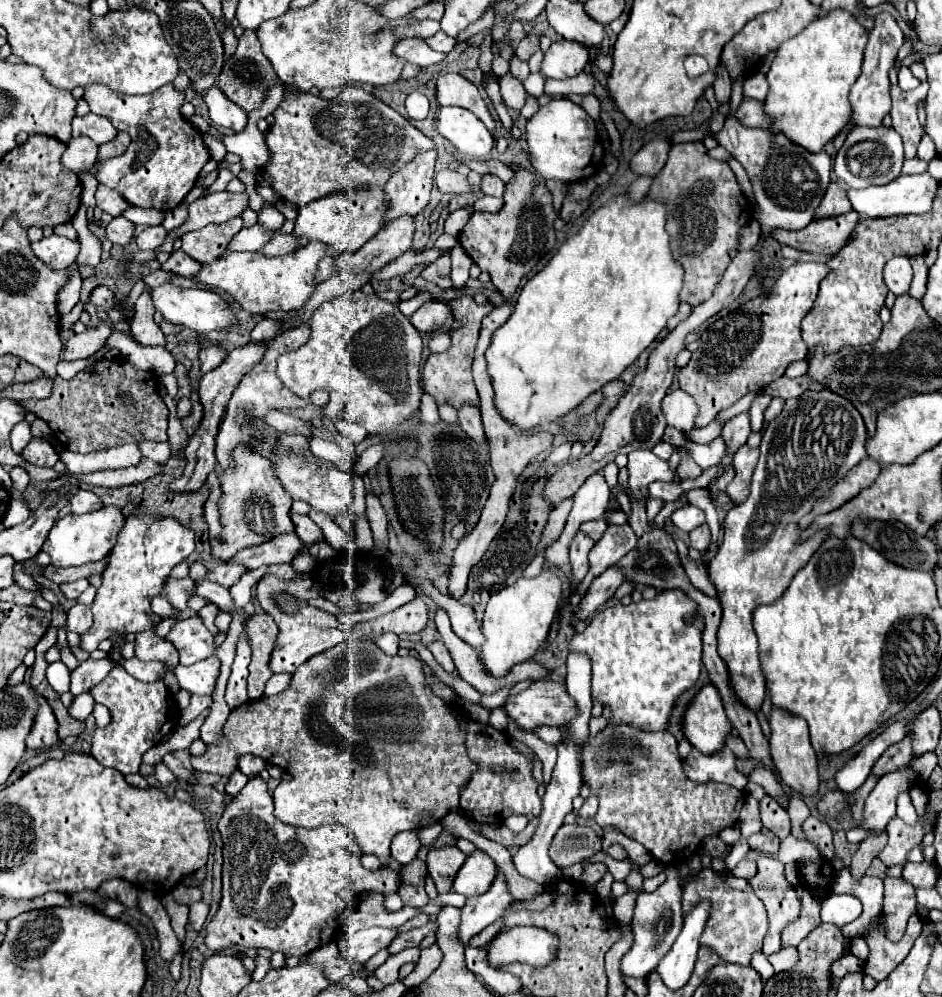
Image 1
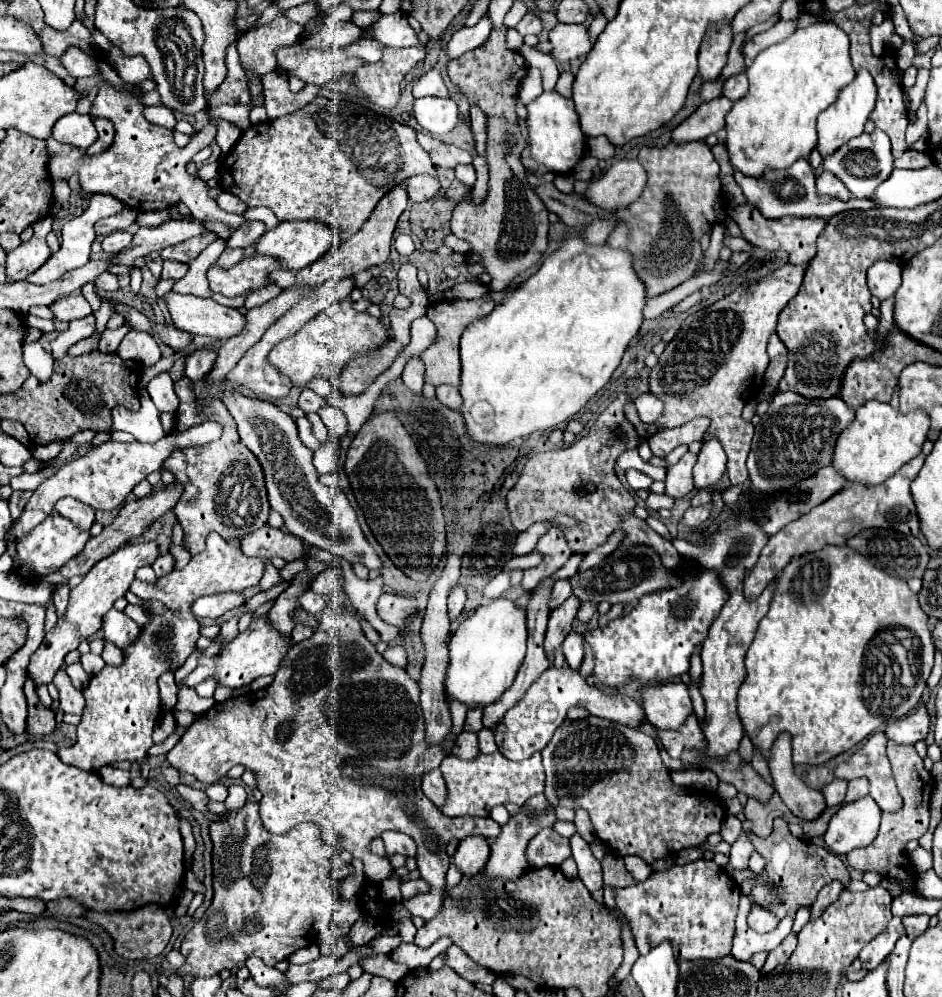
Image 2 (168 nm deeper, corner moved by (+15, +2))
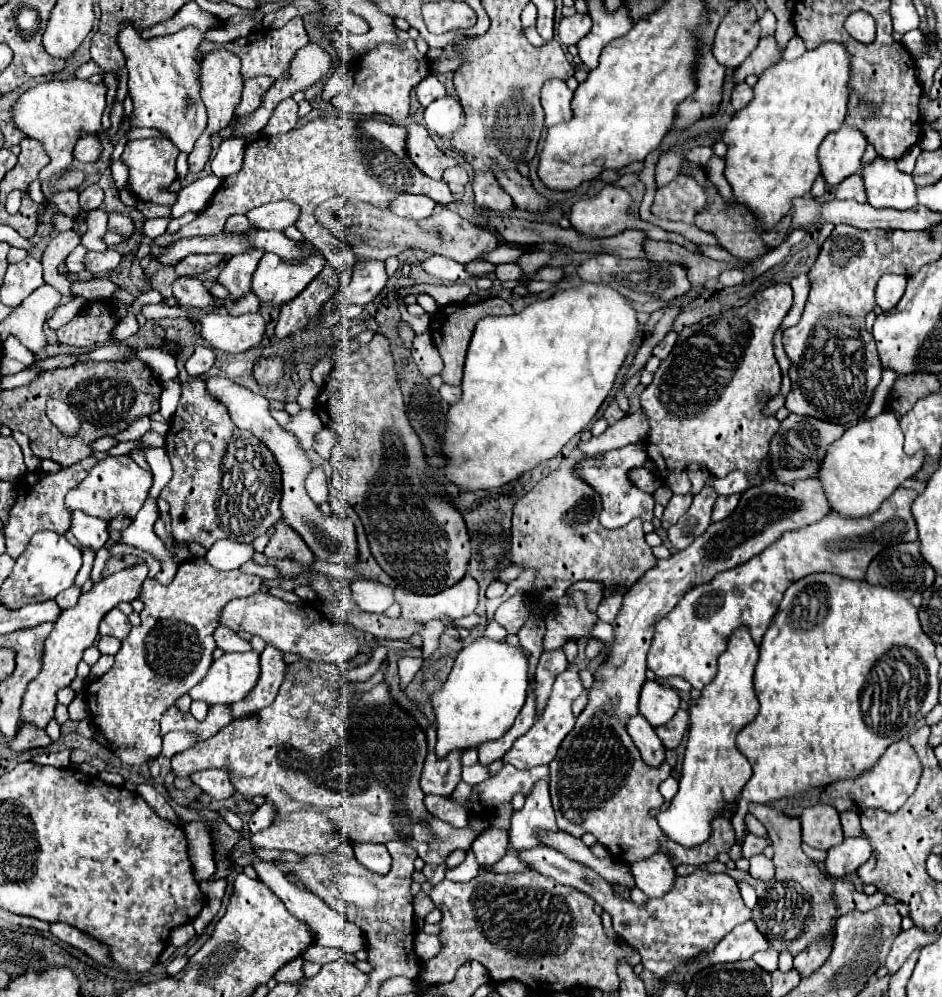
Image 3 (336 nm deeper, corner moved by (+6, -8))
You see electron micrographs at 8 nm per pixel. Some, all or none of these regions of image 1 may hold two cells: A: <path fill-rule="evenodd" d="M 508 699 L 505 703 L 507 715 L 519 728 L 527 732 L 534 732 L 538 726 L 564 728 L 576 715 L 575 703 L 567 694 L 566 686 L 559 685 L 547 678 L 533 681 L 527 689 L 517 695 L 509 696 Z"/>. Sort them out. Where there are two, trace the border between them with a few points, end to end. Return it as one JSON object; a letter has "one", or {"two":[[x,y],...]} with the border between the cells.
{"A":"one"}

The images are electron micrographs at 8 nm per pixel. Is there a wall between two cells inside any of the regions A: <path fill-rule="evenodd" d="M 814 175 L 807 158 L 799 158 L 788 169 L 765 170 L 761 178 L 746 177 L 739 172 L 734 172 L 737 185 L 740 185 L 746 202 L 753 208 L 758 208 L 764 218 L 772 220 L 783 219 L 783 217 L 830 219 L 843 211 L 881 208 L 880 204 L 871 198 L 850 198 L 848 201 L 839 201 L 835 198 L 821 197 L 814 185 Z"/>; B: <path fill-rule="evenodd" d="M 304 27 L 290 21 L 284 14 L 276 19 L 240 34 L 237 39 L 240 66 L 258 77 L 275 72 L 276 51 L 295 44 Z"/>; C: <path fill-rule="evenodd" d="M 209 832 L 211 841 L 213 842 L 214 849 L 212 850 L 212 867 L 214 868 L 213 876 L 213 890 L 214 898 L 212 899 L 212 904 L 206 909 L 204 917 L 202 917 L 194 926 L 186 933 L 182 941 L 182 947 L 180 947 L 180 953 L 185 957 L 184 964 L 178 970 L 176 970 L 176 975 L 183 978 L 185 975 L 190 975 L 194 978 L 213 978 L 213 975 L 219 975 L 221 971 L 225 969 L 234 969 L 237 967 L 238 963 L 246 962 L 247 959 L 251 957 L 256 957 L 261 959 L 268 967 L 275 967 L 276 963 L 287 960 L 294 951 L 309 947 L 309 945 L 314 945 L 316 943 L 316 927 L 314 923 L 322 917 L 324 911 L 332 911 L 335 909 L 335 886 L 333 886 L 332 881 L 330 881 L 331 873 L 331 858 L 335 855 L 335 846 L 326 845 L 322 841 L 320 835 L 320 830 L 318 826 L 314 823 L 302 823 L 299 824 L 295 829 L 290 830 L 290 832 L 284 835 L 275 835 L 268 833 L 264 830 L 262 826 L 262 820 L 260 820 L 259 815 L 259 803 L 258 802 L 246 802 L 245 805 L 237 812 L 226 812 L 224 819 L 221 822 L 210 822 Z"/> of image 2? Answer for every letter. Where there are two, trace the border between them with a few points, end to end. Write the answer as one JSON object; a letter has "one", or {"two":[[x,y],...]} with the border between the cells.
{"A":"one","B":"one","C":"one"}

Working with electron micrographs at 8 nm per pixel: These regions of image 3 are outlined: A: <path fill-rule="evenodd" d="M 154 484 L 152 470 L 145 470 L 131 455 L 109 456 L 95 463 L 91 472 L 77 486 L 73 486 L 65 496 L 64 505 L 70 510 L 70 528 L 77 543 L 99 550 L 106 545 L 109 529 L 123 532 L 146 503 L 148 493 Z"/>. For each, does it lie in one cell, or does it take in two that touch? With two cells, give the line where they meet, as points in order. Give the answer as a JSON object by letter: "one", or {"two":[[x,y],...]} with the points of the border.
{"A":{"two":[[70,512],[73,509],[77,509],[97,516],[109,528]]}}

